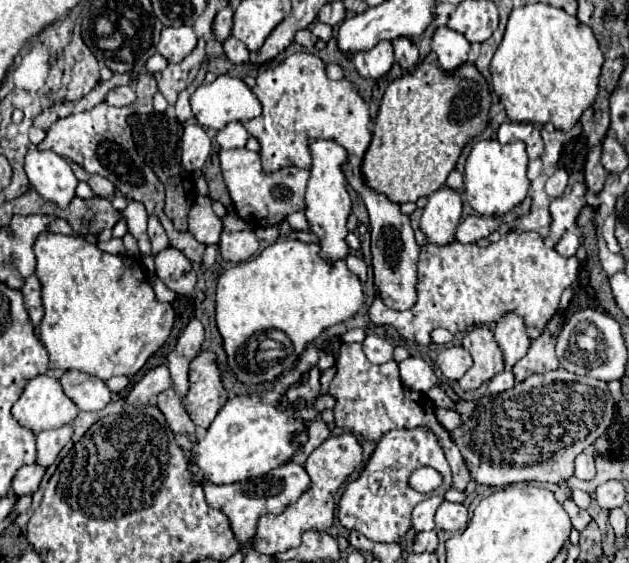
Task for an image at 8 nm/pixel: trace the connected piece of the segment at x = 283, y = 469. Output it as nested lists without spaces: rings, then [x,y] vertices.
[[[287,462],[279,468],[273,468],[269,474],[255,478],[255,480],[247,480],[247,482],[237,482],[237,484],[225,484],[225,486],[213,486],[213,484],[205,484],[205,500],[211,508],[223,510],[229,520],[231,520],[231,528],[235,532],[235,536],[239,538],[241,544],[245,544],[251,536],[255,536],[257,532],[257,520],[263,514],[281,514],[289,504],[293,504],[307,488],[311,486],[309,474],[305,472],[303,466]]]

